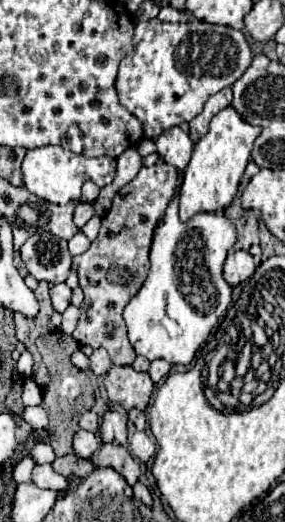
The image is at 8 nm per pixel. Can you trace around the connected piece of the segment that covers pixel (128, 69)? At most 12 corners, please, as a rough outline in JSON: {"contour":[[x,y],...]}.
{"contour":[[135,25],[119,103],[143,133],[191,121],[253,59],[243,31]]}

